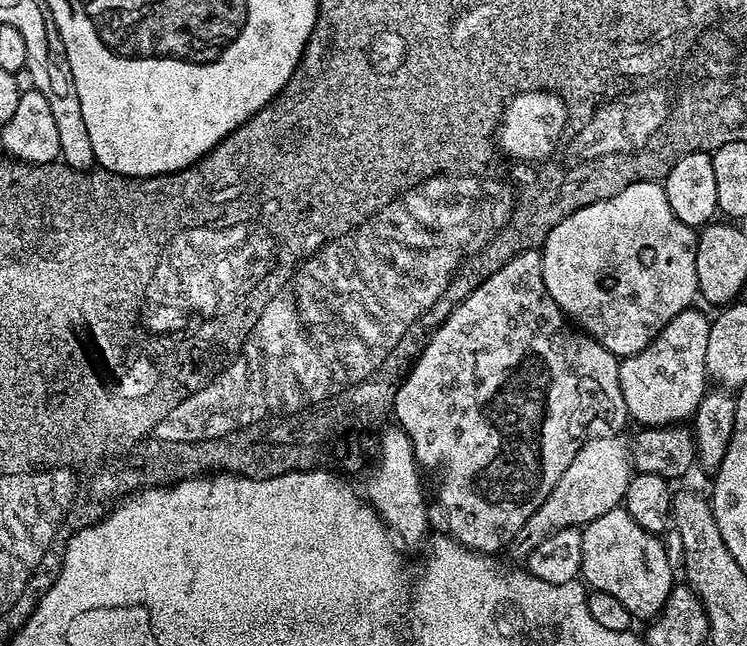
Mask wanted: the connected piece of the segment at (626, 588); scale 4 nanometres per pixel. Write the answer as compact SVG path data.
M622 506L602 514L602 518L594 518L582 528L580 576L583 583L589 589L614 594L614 598L618 598L618 602L622 602L622 606L626 606L626 610L630 610L633 617L651 618L657 616L674 583L672 564L668 561L668 552L664 549L664 544L660 539L659 535L642 530L642 526L638 526L638 522L634 522L634 518L630 518L630 514Z

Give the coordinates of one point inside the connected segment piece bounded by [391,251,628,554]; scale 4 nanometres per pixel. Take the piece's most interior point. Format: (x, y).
(501, 398)

